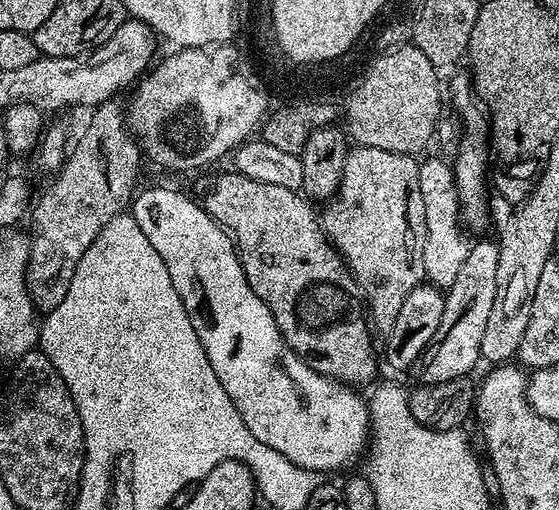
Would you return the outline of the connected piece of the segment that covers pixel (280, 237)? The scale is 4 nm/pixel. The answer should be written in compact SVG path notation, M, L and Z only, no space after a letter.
M230 171L223 177L215 179L214 186L210 189L210 198L204 201L204 208L234 238L234 247L238 250L238 258L242 264L242 274L248 279L254 294L267 305L268 311L272 311L272 319L276 319L276 327L281 333L283 344L323 377L354 387L370 382L376 375L378 363L372 343L372 335L369 331L370 325L366 322L368 302L362 292L362 286L358 284L353 271L347 265L346 258L335 249L334 242L326 236L319 214L314 214L315 206L299 190L288 190L285 187L276 187L275 184L256 182L254 179L246 178L240 172Z

